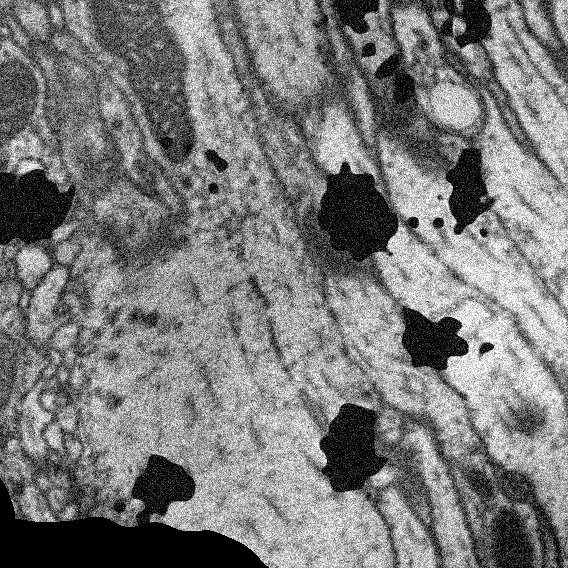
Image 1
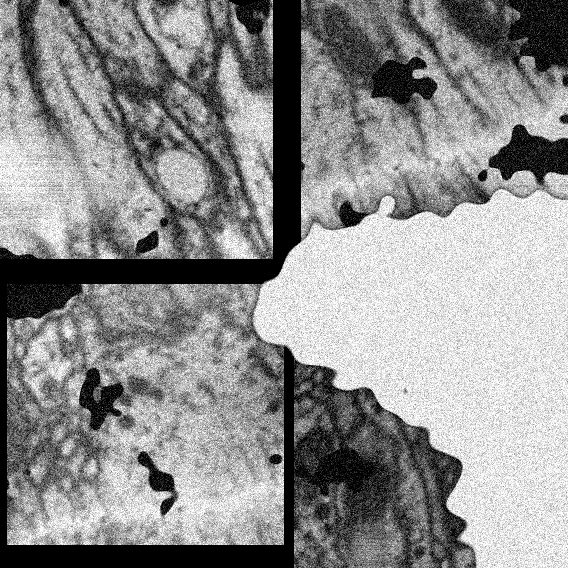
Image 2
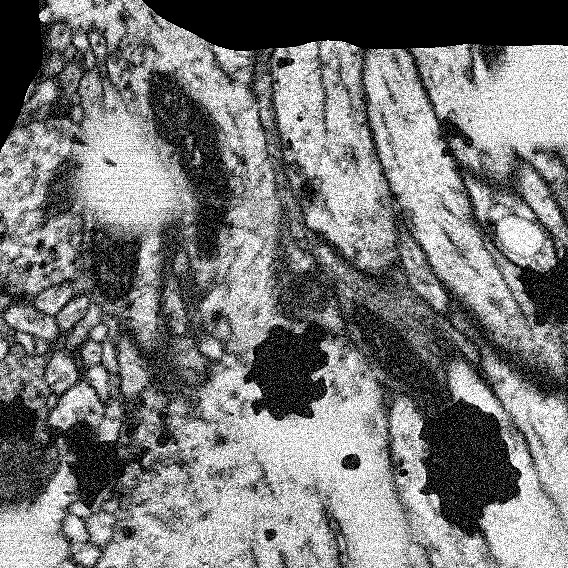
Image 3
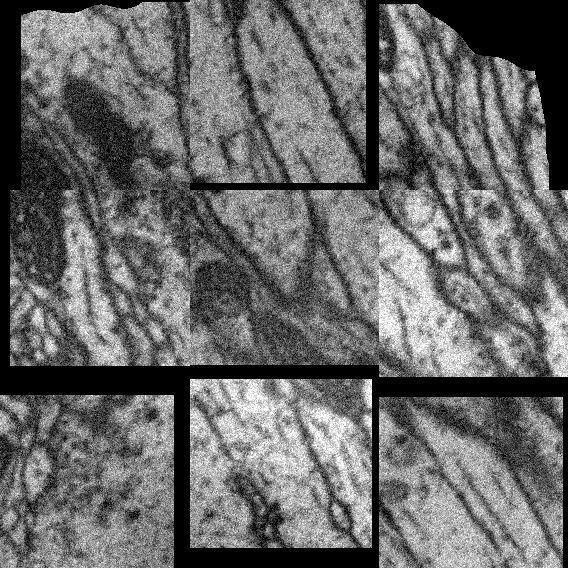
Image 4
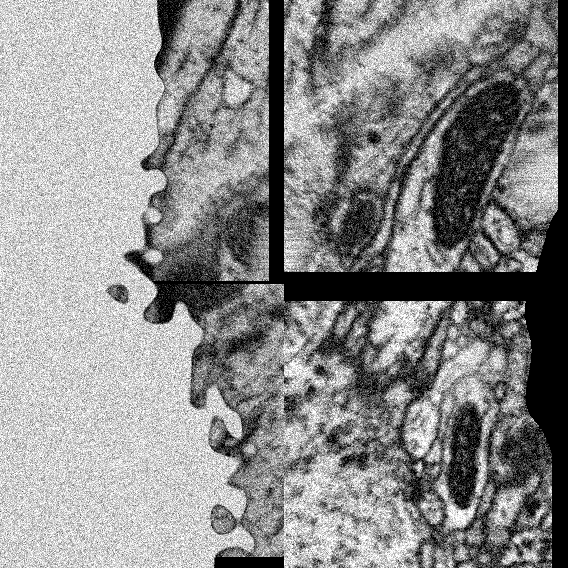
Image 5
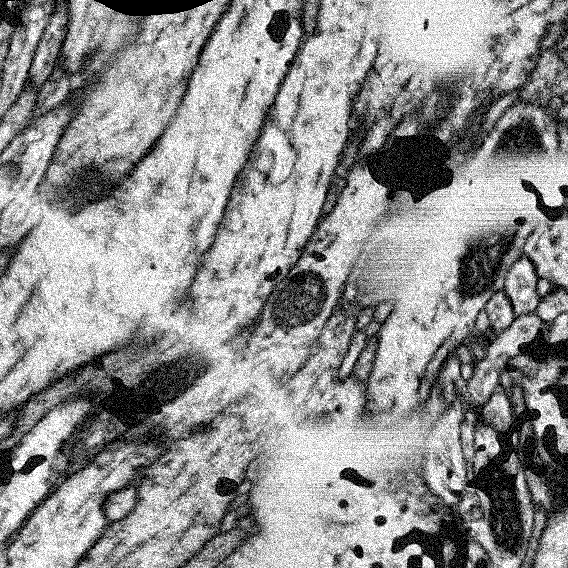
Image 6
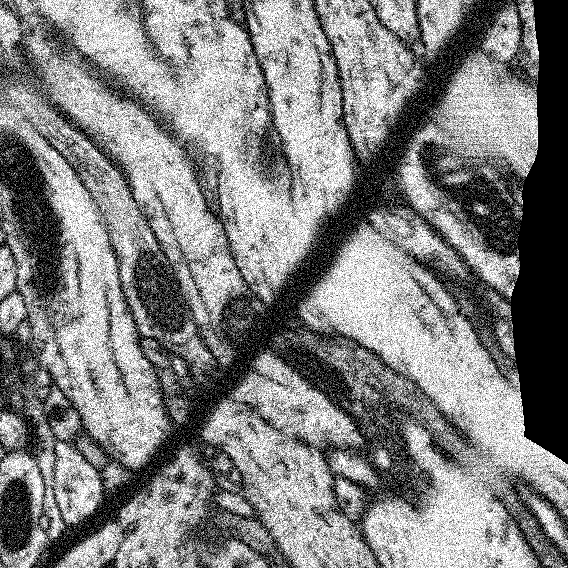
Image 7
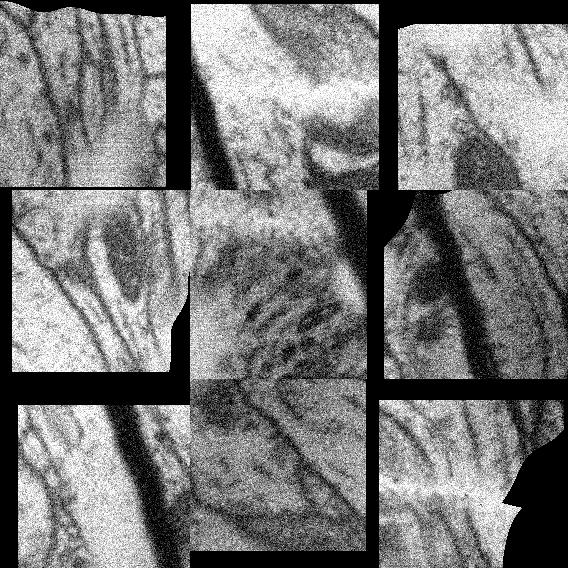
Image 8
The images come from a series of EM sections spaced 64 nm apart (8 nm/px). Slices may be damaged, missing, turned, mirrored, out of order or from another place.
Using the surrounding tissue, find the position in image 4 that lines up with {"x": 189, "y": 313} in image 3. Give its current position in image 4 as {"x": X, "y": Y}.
{"x": 124, "y": 292}

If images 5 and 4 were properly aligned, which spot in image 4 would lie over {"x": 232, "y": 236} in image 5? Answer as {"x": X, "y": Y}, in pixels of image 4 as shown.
{"x": 244, "y": 298}

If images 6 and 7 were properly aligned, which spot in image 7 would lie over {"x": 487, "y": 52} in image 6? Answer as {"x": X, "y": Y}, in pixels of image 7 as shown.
{"x": 21, "y": 60}

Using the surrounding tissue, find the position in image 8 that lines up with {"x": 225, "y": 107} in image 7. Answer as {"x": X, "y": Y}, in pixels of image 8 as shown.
{"x": 422, "y": 132}

